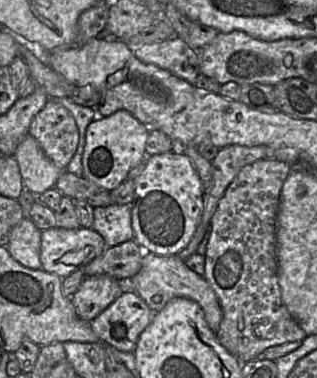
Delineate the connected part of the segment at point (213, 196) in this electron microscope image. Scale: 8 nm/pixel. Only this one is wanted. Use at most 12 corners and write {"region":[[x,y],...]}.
{"region":[[236,144],[211,161],[200,222],[177,254],[186,261],[211,226],[226,188],[244,166],[261,159],[295,164],[294,148]]}

